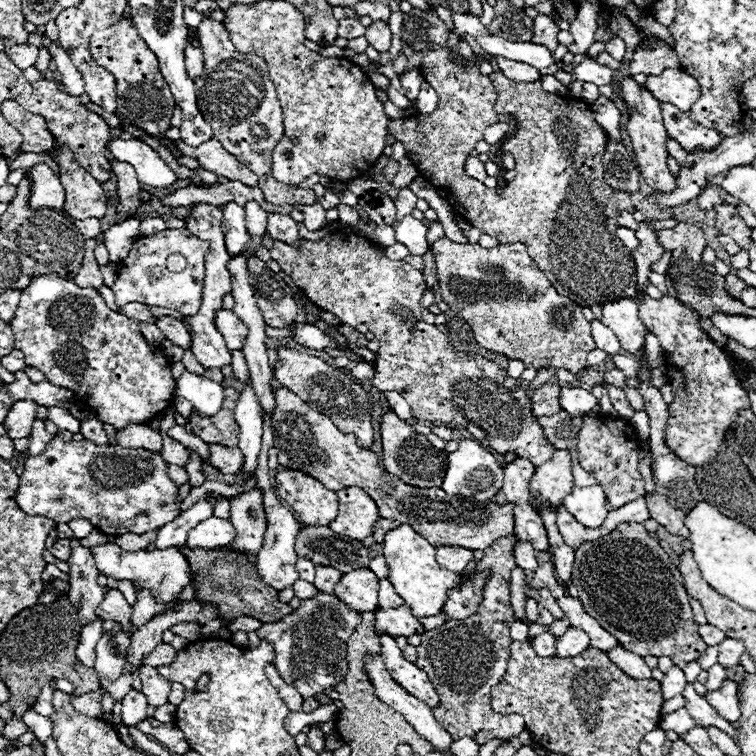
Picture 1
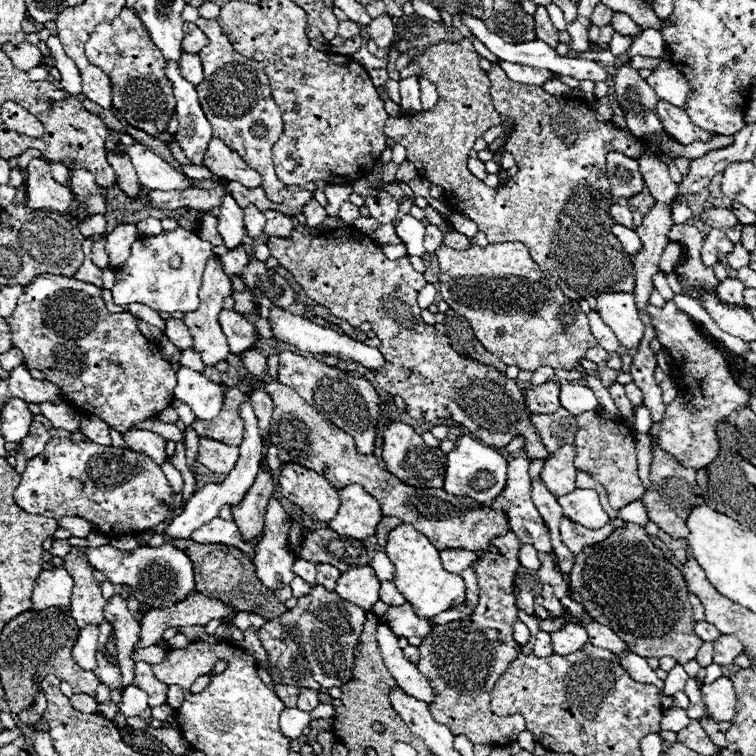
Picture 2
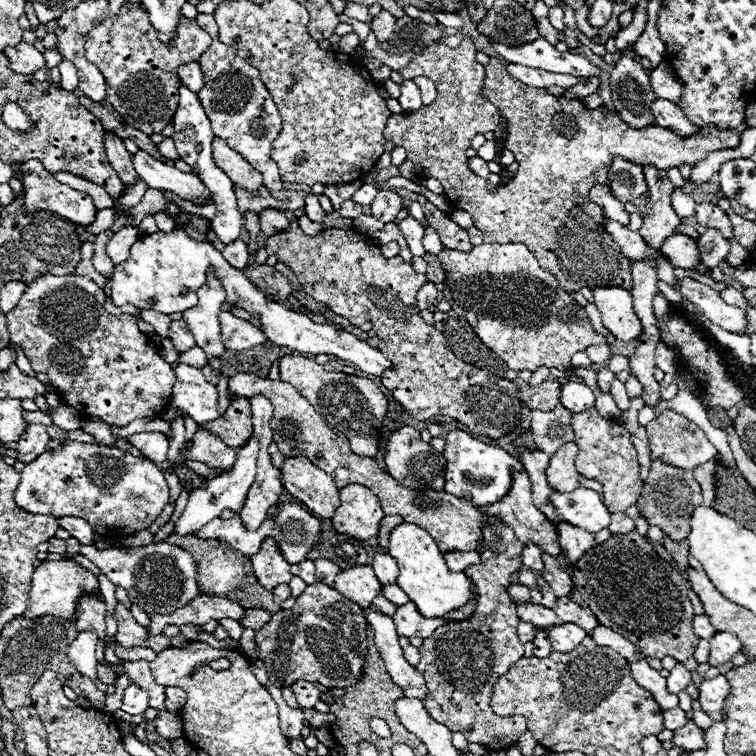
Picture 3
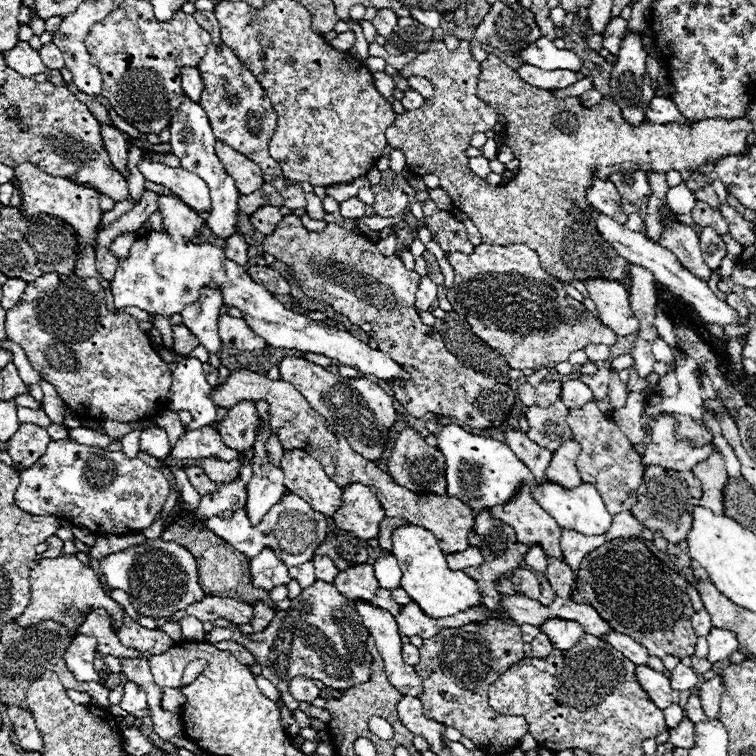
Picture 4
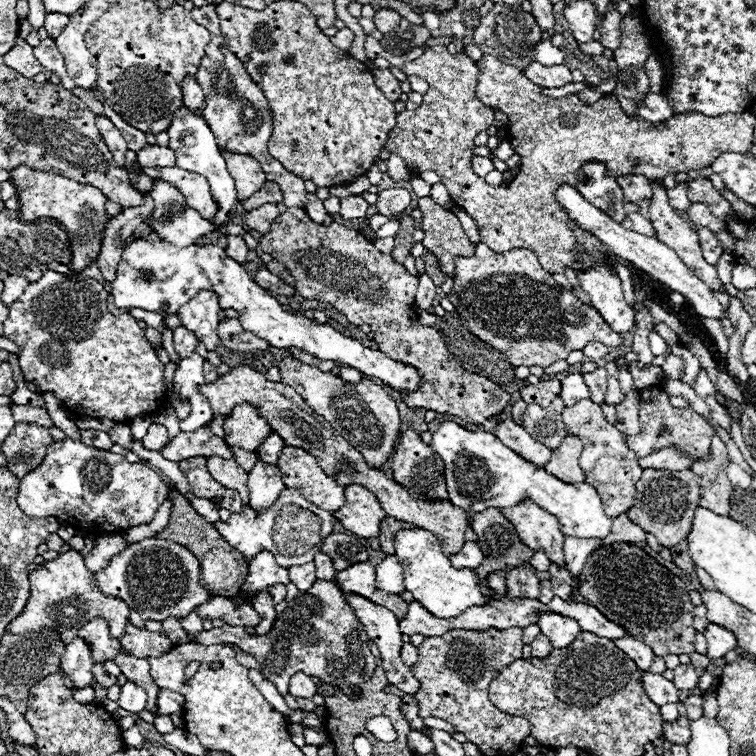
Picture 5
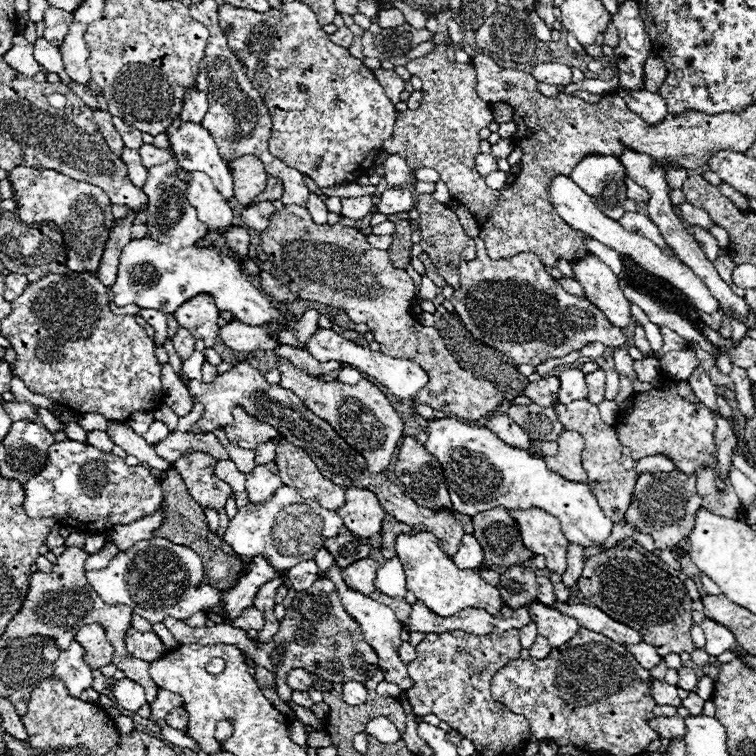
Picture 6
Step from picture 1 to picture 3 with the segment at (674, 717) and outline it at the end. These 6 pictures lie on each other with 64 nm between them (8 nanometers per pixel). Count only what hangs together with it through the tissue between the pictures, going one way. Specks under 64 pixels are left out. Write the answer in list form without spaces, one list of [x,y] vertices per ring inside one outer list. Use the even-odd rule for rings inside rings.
[[[678,706],[664,712],[664,728],[666,730],[678,730],[678,728],[682,728],[682,724],[686,724],[686,720],[688,720],[686,712],[680,710]]]

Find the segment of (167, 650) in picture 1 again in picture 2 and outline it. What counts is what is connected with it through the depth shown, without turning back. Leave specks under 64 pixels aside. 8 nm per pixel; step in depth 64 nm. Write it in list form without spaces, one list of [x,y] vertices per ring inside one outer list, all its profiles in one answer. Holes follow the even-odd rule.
[[[148,646],[148,648],[138,648],[136,652],[132,652],[132,660],[134,662],[148,662],[148,664],[156,664],[156,662],[162,662],[164,660],[164,652],[168,648],[158,648],[158,646]]]

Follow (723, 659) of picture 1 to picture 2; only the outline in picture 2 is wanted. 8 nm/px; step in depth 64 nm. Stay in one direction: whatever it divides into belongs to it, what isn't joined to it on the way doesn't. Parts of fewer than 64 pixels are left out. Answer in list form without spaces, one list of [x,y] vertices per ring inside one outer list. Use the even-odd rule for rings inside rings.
[[[722,634],[716,642],[714,642],[714,664],[718,666],[728,666],[734,662],[734,658],[738,654],[742,654],[744,648],[740,644],[740,640],[734,634]]]

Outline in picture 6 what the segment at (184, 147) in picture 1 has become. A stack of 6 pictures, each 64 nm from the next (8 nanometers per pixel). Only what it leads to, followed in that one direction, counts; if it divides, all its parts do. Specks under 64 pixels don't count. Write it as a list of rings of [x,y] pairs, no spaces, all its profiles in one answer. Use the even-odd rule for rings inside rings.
[[[242,156],[232,160],[230,168],[234,178],[234,198],[246,206],[266,188],[268,172],[256,156]]]

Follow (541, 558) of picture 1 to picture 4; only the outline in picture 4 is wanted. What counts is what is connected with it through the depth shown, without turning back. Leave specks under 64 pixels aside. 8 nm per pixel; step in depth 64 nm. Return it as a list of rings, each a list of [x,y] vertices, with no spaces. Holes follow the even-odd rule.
[[[548,558],[548,568],[546,568],[544,574],[546,574],[546,580],[550,582],[550,586],[552,586],[552,590],[554,590],[556,596],[570,598],[576,574],[564,562]]]

